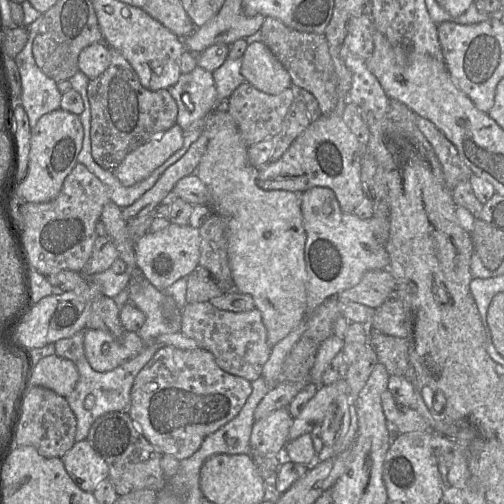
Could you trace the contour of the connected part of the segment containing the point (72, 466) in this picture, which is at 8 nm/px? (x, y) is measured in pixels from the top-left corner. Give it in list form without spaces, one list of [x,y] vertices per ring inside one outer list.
[[[87,439],[76,442],[61,459],[70,478],[86,492],[93,493],[99,483],[109,477],[106,461]]]

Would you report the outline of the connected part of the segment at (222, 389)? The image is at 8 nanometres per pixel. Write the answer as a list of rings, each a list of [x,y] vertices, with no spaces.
[[[164,345],[135,377],[129,415],[156,449],[183,460],[192,456],[208,435],[237,416],[251,391],[251,382],[222,370],[211,352],[202,348],[180,349]]]

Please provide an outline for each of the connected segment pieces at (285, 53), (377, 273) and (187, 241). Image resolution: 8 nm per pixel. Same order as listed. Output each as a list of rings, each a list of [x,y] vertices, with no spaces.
[[[269,16],[265,17],[259,31],[262,34],[261,41],[288,71],[292,85],[313,94],[322,115],[329,114],[337,103],[337,76],[324,34],[297,31]]]
[[[371,270],[356,286],[342,291],[337,298],[377,309],[396,290],[396,286],[396,280],[388,270]]]
[[[170,223],[158,232],[147,232],[134,243],[137,267],[144,277],[159,291],[166,289],[178,279],[187,276],[199,265],[200,232],[190,225]]]

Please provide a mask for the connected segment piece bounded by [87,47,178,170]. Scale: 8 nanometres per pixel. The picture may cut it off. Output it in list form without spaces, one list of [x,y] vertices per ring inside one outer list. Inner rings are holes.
[[[112,47],[109,48],[109,52],[110,64],[108,68],[99,77],[89,81],[87,95],[91,111],[92,157],[102,168],[114,170],[131,151],[175,125],[178,108],[168,89],[151,91],[144,88],[127,59]]]

